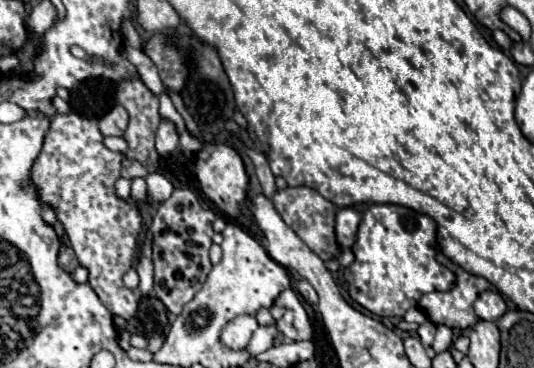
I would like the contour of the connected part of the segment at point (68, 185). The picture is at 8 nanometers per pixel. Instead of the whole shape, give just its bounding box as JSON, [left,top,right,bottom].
[32,111,142,319]

